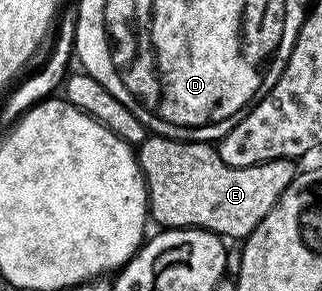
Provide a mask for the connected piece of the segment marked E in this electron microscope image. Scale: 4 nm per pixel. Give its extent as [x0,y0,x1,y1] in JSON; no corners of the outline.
[136,134,296,240]

